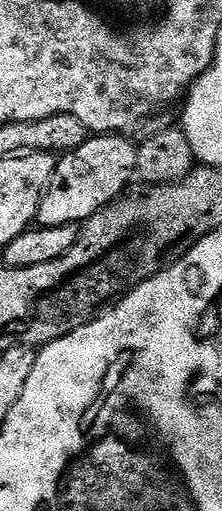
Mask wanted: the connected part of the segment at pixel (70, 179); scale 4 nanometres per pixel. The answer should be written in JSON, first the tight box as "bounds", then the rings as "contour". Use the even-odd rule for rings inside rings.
{"bounds":[37,135,138,227],"contour":[[[94,135],[75,151],[65,152],[55,162],[50,183],[38,206],[37,226],[55,227],[65,223],[83,224],[100,209],[117,199],[135,182],[138,173],[138,148],[123,135]]]}

